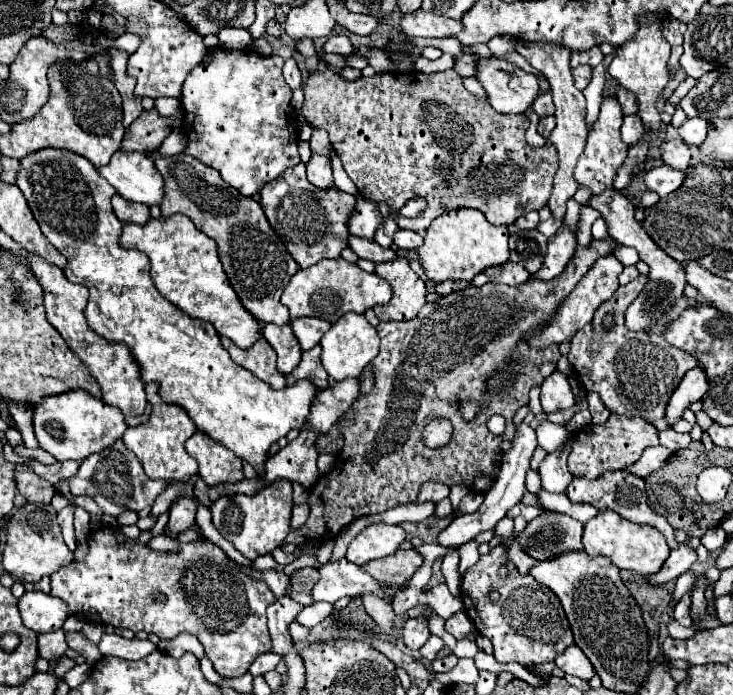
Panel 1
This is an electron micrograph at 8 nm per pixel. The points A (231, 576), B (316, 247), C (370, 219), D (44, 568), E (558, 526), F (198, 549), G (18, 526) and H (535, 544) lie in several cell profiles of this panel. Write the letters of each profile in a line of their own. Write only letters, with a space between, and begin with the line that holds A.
A F
B
C
D G
E H

